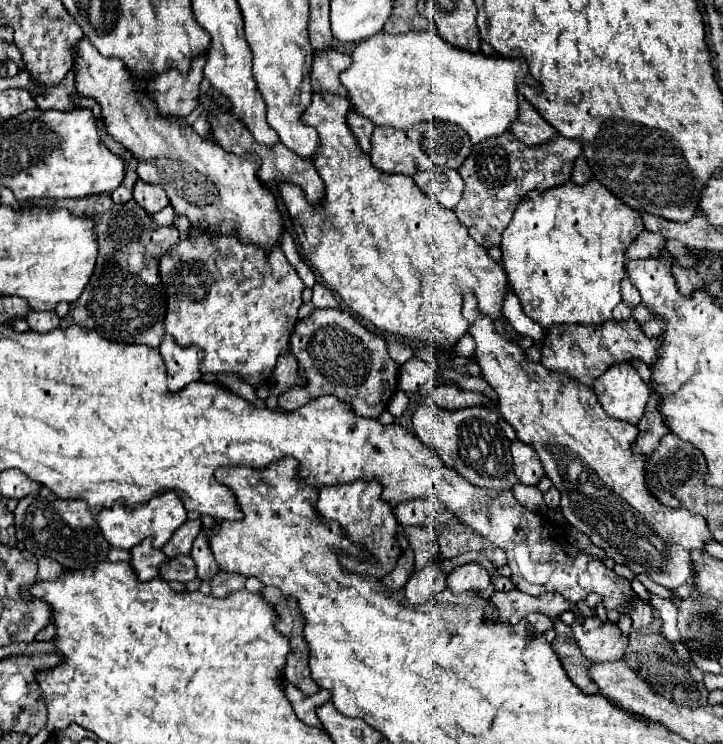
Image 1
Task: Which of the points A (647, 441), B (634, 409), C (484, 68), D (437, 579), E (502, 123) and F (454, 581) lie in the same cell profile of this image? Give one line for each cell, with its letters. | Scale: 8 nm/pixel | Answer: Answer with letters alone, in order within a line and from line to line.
A
B
C E
D
F

